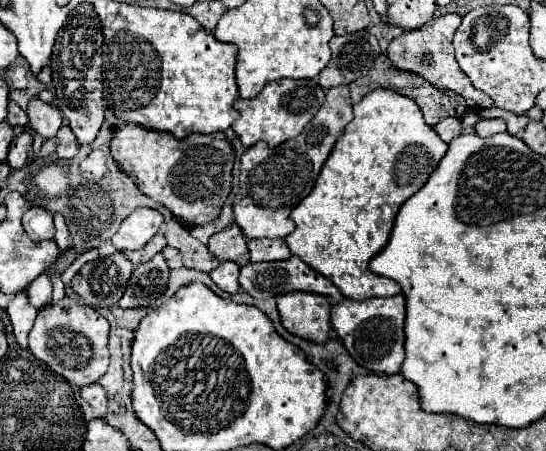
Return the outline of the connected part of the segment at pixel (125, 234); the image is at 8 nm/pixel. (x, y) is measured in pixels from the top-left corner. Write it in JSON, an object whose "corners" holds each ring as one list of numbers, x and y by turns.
{"corners":[[137,208,127,216,121,228,115,232,111,242,117,250,137,250,143,248,163,226,163,216,151,208]]}

